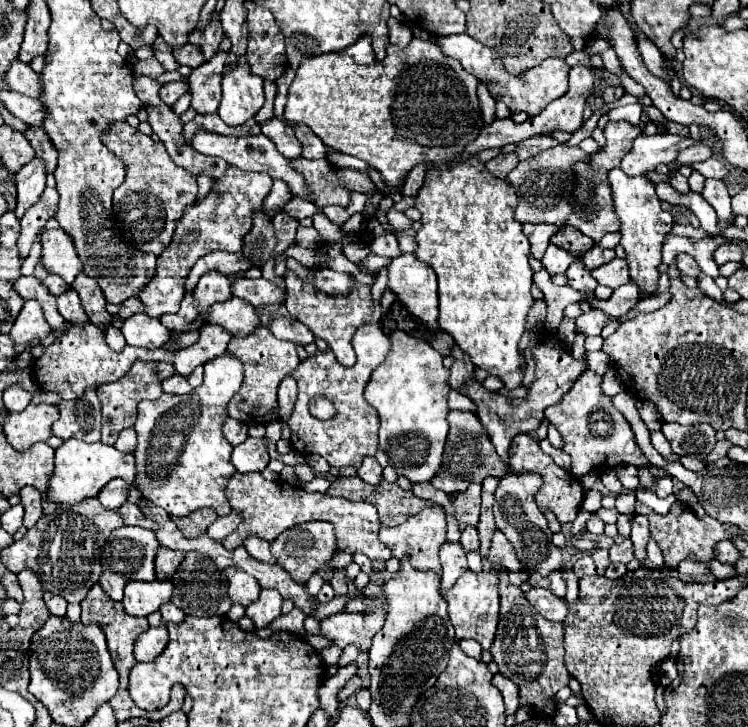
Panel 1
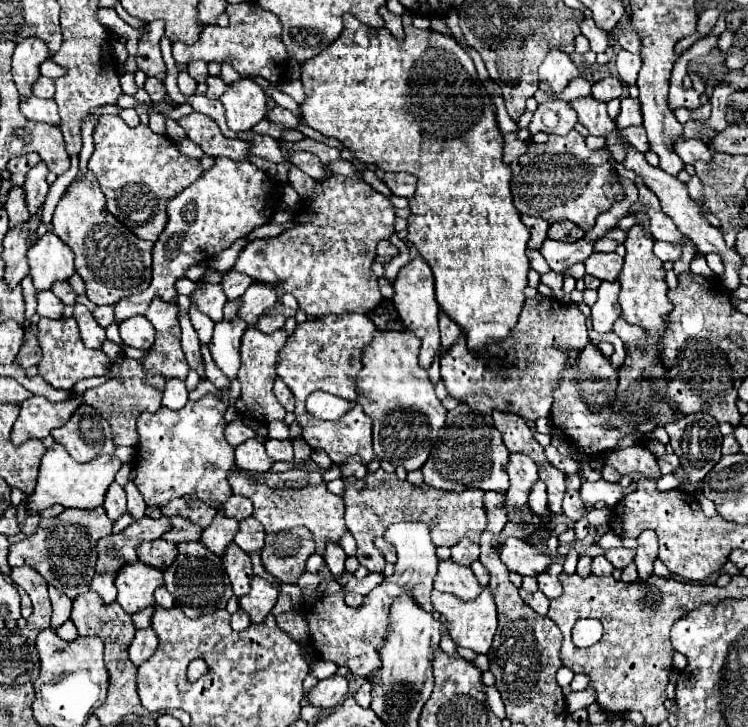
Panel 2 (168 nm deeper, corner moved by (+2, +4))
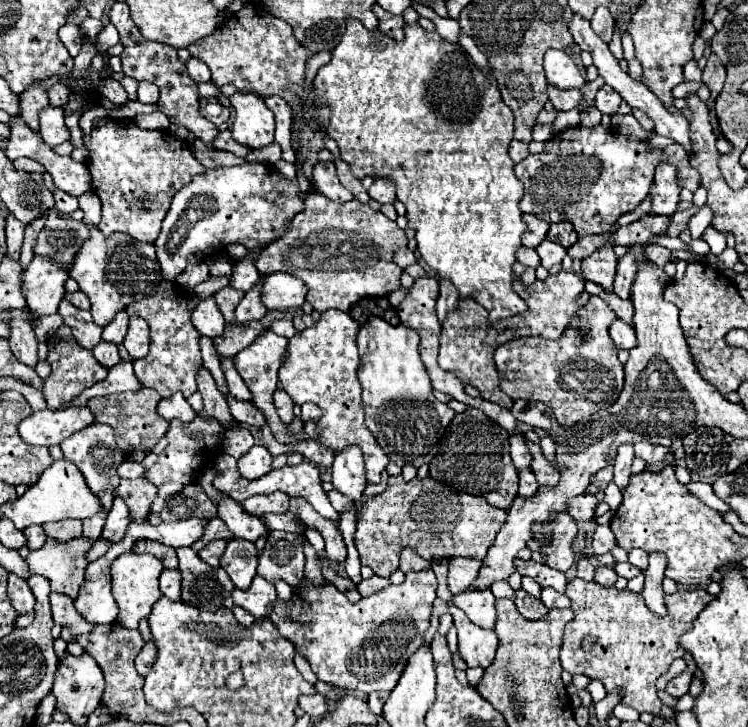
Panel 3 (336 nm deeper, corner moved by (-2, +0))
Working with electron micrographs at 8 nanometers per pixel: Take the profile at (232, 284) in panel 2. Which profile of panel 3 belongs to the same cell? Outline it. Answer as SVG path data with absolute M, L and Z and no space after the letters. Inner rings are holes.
M225 286L223 290L219 290L215 294L215 302L217 302L217 306L219 306L219 310L221 310L223 318L225 318L225 324L233 322L233 312L235 312L237 304L241 302L241 298L243 298L243 292L235 290L231 286Z

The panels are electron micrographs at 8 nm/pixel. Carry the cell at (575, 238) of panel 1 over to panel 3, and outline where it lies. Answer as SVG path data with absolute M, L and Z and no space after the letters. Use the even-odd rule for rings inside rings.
M557 222L557 224L551 224L551 228L547 232L547 240L557 242L557 244L569 248L571 244L575 244L577 232L575 232L573 224L569 224L569 222Z

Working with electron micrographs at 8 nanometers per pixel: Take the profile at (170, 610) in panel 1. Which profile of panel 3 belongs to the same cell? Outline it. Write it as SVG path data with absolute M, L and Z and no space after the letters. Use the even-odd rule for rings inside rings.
M179 570L161 572L161 592L171 600L181 598L181 572Z

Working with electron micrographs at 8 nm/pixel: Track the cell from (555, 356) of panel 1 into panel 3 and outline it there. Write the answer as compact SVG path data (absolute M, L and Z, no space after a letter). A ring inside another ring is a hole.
M561 270L559 274L547 276L545 280L535 280L529 288L523 286L519 276L515 276L513 288L527 304L527 310L523 314L517 314L509 320L489 322L489 314L485 312L485 308L481 308L481 304L477 304L475 300L459 300L457 308L449 312L449 316L445 318L439 348L439 366L443 370L453 372L463 384L475 386L485 400L495 402L503 408L511 408L513 400L499 388L499 374L493 362L495 348L519 336L543 336L557 340L565 332L569 322L575 318L575 312L579 310L575 298L579 292L583 292L585 280L577 276L573 270Z

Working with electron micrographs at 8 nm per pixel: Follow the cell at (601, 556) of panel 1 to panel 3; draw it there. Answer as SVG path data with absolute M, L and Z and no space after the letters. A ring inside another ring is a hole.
M599 566L597 570L595 570L595 578L593 578L599 586L605 586L605 588L609 588L609 586L613 586L615 582L617 582L617 572L611 568L611 566Z

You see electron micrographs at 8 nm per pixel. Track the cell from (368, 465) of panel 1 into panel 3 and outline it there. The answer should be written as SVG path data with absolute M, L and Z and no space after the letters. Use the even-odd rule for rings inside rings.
M353 444L349 450L341 450L333 462L333 486L349 496L351 500L359 500L365 490L365 466L363 454Z

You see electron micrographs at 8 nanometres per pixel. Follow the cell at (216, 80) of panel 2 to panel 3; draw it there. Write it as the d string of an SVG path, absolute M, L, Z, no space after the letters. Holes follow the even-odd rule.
M199 98L199 110L203 112L205 110L205 116L209 120L215 120L213 124L223 124L229 120L229 110L225 106L221 106L219 102L209 102L207 98Z

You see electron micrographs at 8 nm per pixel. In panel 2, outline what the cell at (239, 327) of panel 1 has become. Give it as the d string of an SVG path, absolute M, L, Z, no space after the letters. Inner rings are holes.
M253 284L241 298L237 306L237 316L245 320L247 326L255 326L259 316L277 302L277 294L269 284Z

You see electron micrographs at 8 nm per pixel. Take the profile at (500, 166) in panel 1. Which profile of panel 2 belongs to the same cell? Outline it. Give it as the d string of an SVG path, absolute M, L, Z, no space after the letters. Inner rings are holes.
M515 134L505 136L505 146L503 146L503 162L505 164L511 164L525 152L527 152L527 144L523 140L517 140Z

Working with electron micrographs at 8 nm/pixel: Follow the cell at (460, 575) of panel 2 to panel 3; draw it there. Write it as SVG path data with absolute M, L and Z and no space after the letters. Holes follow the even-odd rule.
M491 590L483 592L461 592L451 598L451 602L461 608L469 620L481 628L495 628L497 622L497 612L495 612L495 596Z

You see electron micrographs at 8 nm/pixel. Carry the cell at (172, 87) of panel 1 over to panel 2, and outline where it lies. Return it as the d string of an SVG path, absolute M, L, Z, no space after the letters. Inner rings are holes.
M147 78L147 82L145 82L145 86L143 86L147 92L149 92L149 96L151 96L151 100L153 102L163 102L165 100L165 84L161 82L161 80L157 80L157 78Z

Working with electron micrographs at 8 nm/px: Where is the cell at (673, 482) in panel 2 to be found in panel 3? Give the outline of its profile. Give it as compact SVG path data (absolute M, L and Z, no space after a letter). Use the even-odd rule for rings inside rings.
M691 481L691 484L687 484L687 488L689 488L689 490L691 490L699 500L703 500L703 502L709 504L709 506L713 506L713 508L719 510L721 514L731 512L731 510L729 510L729 504L725 504L723 500L719 500L719 498L715 496L715 492L713 492L713 488L711 488L709 484Z

